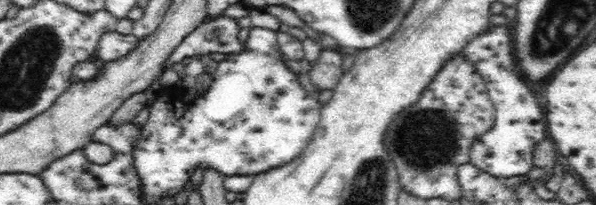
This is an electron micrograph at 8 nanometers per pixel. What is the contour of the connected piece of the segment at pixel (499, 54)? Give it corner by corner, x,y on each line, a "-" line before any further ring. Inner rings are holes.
504,25
488,28
473,38
462,52
466,55
467,64
471,64
482,77
495,108
492,126
471,143
471,164
494,177
505,179
530,173
534,166
534,148
537,142
546,138
548,128
538,98
530,90
530,84
520,80
522,76
516,70
510,28
504,28

